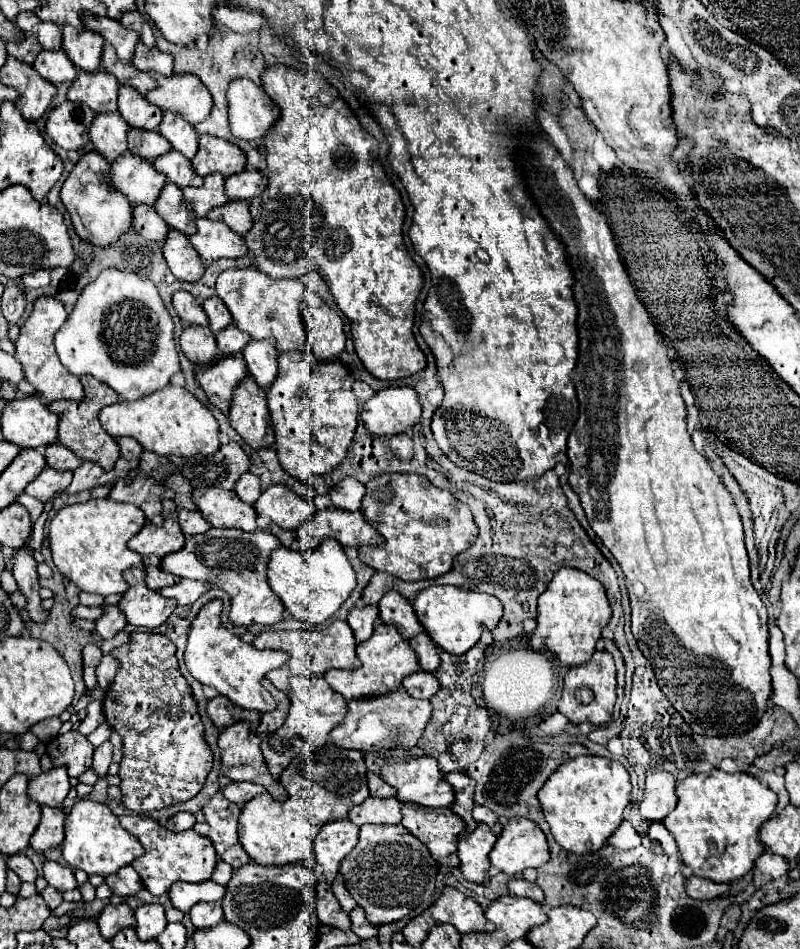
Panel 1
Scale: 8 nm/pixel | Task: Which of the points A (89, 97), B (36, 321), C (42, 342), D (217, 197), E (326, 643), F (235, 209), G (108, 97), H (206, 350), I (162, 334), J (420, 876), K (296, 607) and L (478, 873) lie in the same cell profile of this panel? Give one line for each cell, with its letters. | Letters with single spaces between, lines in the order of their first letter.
A G
B C
D
E
F
H
I
J
K
L

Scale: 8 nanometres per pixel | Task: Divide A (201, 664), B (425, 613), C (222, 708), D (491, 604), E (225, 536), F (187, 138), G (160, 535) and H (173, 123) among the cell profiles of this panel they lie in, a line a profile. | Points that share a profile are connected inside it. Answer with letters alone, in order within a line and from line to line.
A
B D
C
E
F H
G

